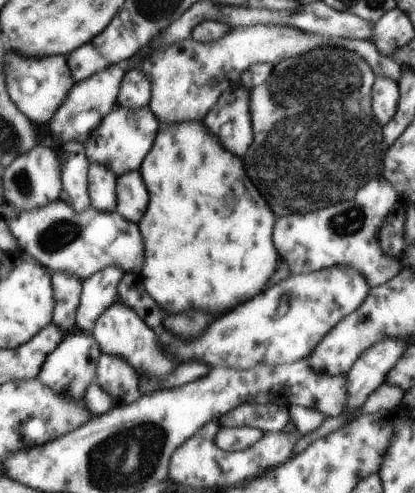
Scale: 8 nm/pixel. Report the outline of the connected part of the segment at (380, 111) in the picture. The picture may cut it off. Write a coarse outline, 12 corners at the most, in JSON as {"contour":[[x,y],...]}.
{"contour":[[375,76],[372,109],[386,125],[398,107],[397,81]]}

